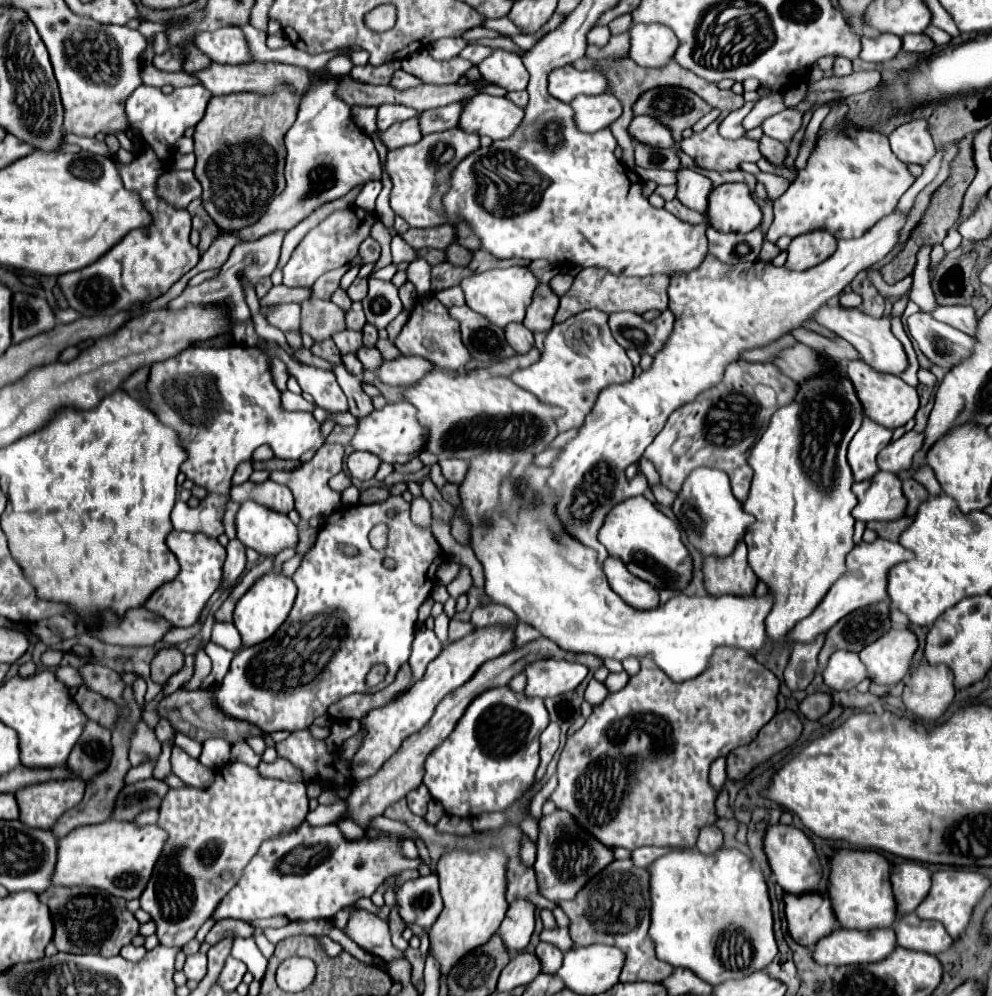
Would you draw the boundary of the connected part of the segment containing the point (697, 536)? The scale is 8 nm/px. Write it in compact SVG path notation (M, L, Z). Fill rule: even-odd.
M716 468L692 470L690 476L684 480L680 492L676 494L672 510L680 526L688 534L690 544L696 546L704 556L710 556L710 554L728 556L734 550L734 546L744 538L746 526L754 522L754 516L746 514L742 510L742 504L734 498L726 472Z

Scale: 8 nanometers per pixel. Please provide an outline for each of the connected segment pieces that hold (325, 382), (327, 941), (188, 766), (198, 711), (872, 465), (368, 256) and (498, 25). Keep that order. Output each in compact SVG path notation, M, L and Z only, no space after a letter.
M267 340L268 345L280 356L283 362L286 362L288 374L292 374L300 388L304 392L308 392L314 398L316 406L322 406L330 412L346 412L348 404L346 404L346 396L340 390L336 376L330 370L320 370L308 364L300 364L296 360L292 360L290 355L281 348L276 342Z
M320 936L320 938L316 938L316 940L318 940L320 950L322 950L326 956L330 956L330 958L334 958L334 956L338 956L338 954L342 952L342 946L340 946L338 942L334 942L332 938L328 938L328 936Z
M172 748L172 772L190 786L208 786L210 778L214 778L214 772L210 768L204 768L198 760L190 758L182 748Z
M180 688L160 702L160 716L168 716L174 730L184 732L198 742L204 742L208 738L218 736L218 738L226 738L230 744L234 744L238 740L244 740L244 736L248 736L248 734L254 734L254 736L262 734L262 730L258 726L244 722L244 720L230 718L228 714L218 710L218 704L214 700L212 690L200 690L200 688L198 690L184 690L184 688Z
M864 418L862 428L856 432L856 436L848 446L848 464L852 466L856 482L872 478L878 472L876 456L884 446L890 444L890 440L892 430L882 428L870 418Z
M366 238L362 244L360 244L360 256L362 256L362 264L366 262L376 262L378 256L380 256L380 246L374 238Z
M508 18L484 20L482 28L490 28L490 30L496 30L496 32L500 32L500 34L510 34L510 36L512 36L512 34L520 34L520 32L522 32L522 30L520 30L520 28L516 28Z

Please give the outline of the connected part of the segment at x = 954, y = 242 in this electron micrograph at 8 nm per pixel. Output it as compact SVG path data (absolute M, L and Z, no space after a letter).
M950 228L948 234L946 234L946 238L944 238L944 242L942 242L942 246L944 246L946 252L950 252L950 250L954 250L954 248L960 246L960 240L962 240L962 236L958 234L958 230Z

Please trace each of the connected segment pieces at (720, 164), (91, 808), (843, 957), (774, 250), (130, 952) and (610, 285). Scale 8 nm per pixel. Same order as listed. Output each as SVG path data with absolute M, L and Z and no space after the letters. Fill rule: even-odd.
M720 118L704 132L682 140L682 150L692 156L698 166L708 170L736 170L740 162L754 162L762 158L756 140L726 140L718 134L718 122Z
M130 686L126 688L126 700L130 702L130 708L122 710L122 714L126 716L126 720L124 720L124 722L118 722L118 724L114 726L114 730L112 730L114 758L112 758L112 762L110 762L110 766L108 766L106 772L98 774L98 778L92 778L92 780L88 782L88 788L86 788L86 794L84 794L84 800L80 802L80 806L74 806L74 810L68 810L68 812L60 818L58 826L54 826L52 832L54 832L58 838L66 836L68 832L72 832L72 830L78 828L78 826L86 826L86 824L102 824L102 822L110 820L112 814L114 814L116 798L118 798L120 790L124 788L124 776L126 776L126 772L130 770L130 760L128 760L128 750L126 750L128 738L130 738L130 726L140 718L140 710L138 710L138 704L134 702L132 688L130 688Z
M842 930L822 938L814 946L812 958L824 966L874 964L886 960L896 950L894 930Z
M765 241L759 254L759 260L771 262L780 252L781 250L776 244Z
M128 944L128 946L124 946L122 950L120 950L120 956L122 958L126 958L126 960L130 960L130 962L140 962L144 956L146 956L146 948L144 946L134 946L134 944Z
M584 268L574 278L572 288L560 298L560 308L556 312L554 322L564 322L566 318L570 318L578 312L590 310L590 308L598 308L606 314L622 312L622 310L630 310L630 312L638 312L638 314L644 314L646 310L666 310L668 284L670 284L670 278L666 278L662 274L646 276L646 278L628 278L628 276L614 276L608 270Z

